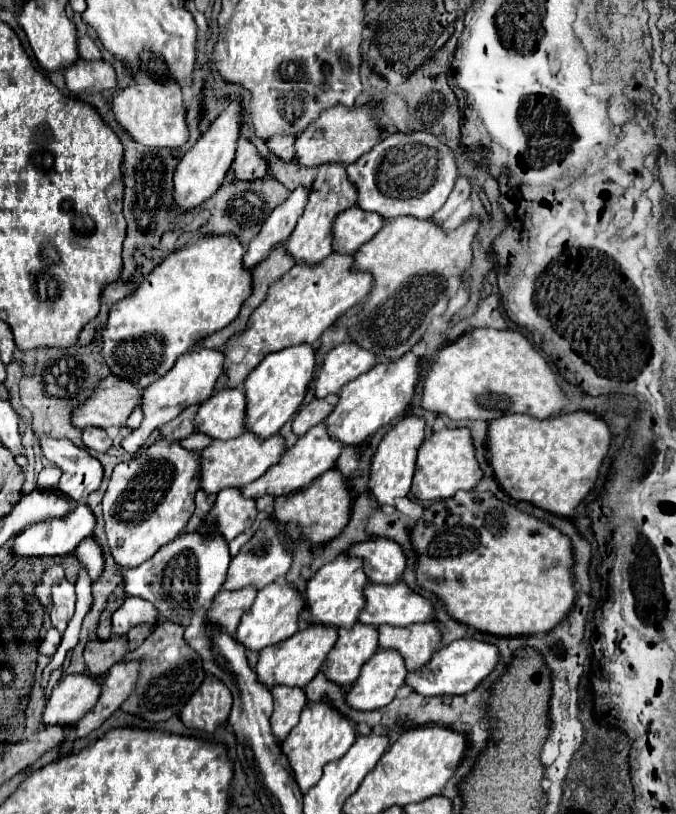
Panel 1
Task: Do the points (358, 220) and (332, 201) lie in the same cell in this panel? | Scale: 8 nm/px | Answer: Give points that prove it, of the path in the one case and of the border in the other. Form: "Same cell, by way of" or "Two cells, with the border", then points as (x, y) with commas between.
Two cells, with the border (334, 251), (334, 238), (332, 229), (336, 217), (340, 215), (342, 211), (346, 211), (346, 209), (349, 209), (350, 207), (353, 207), (356, 204)

